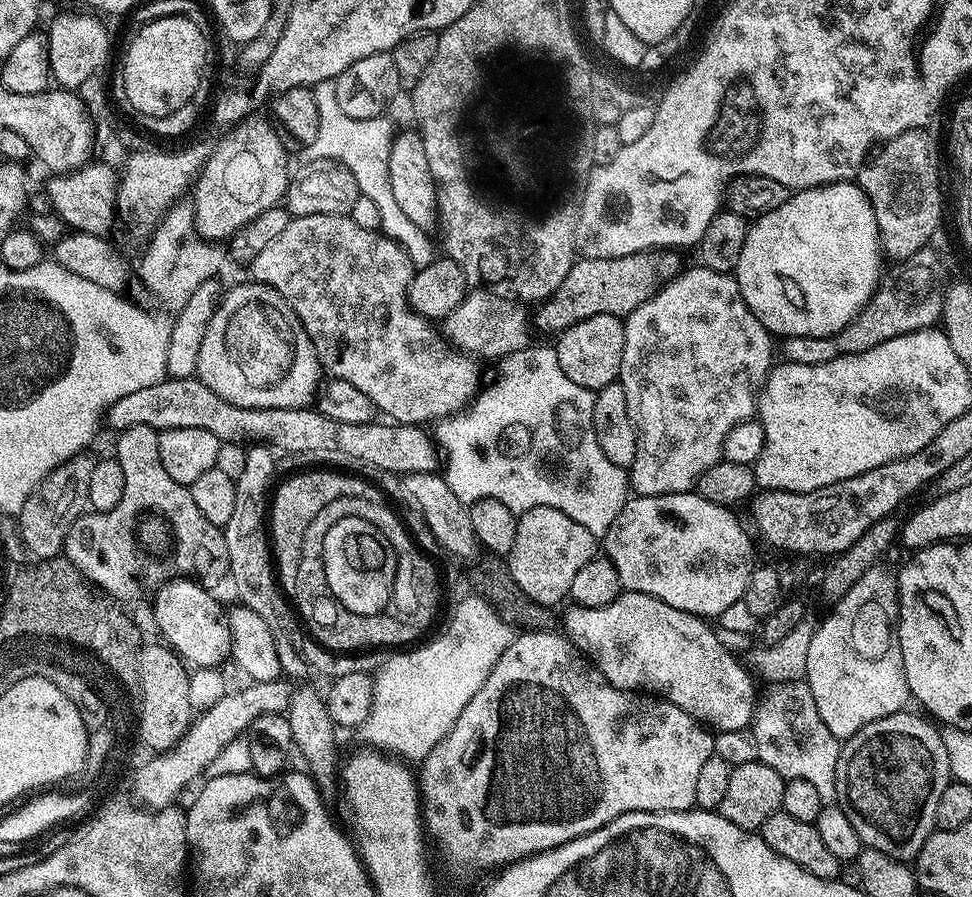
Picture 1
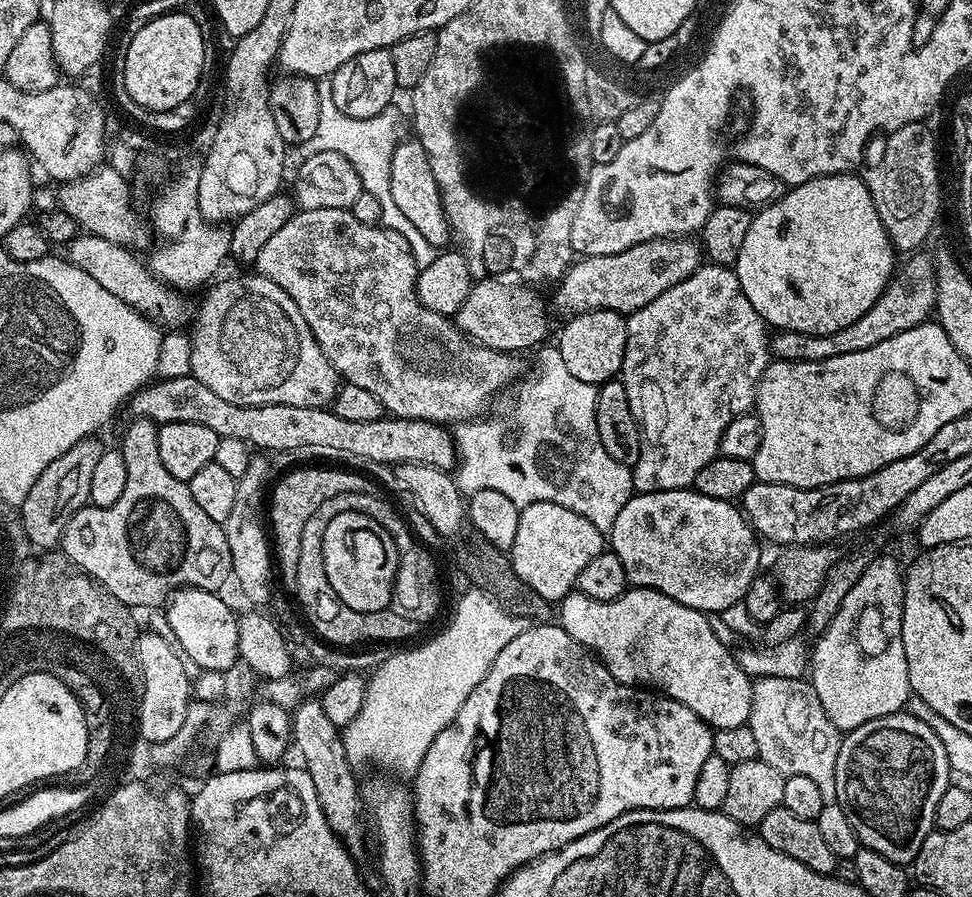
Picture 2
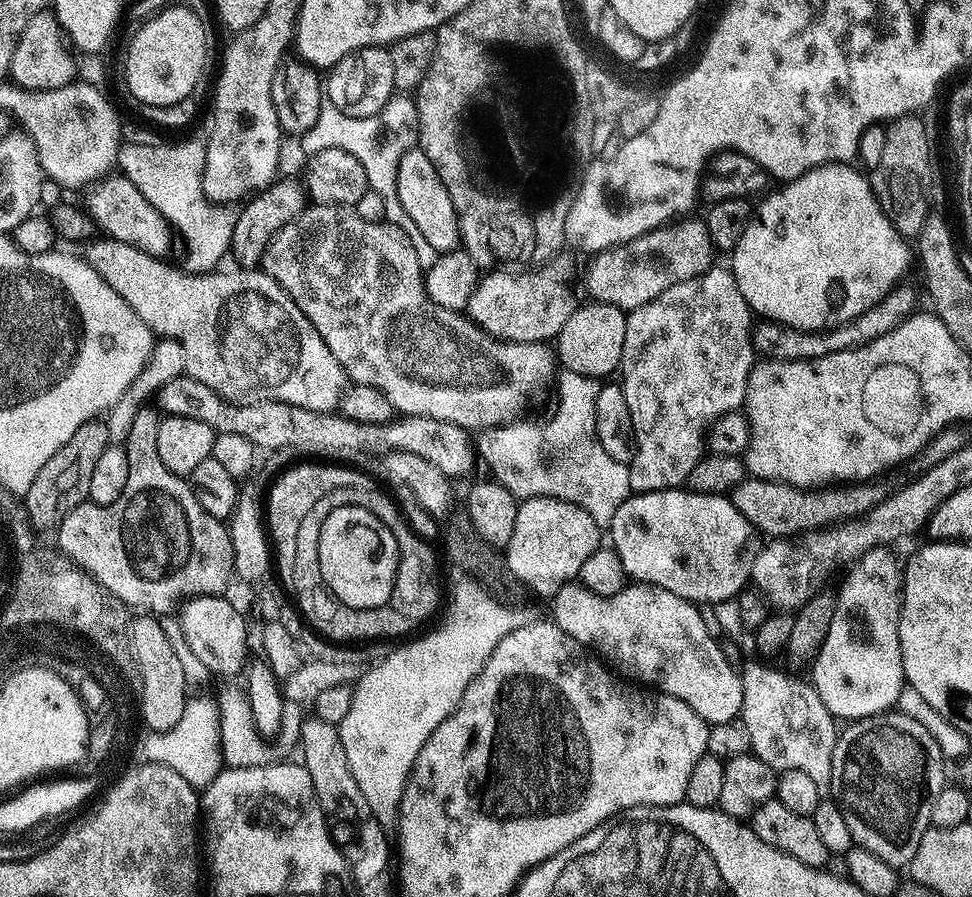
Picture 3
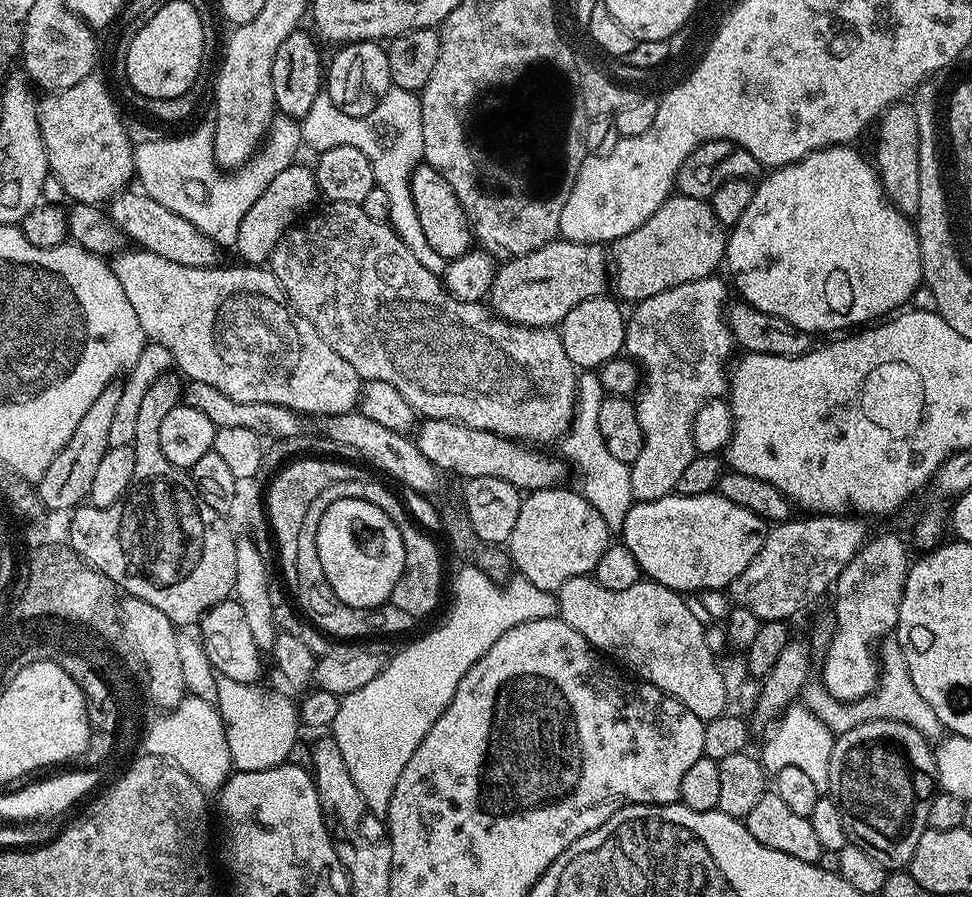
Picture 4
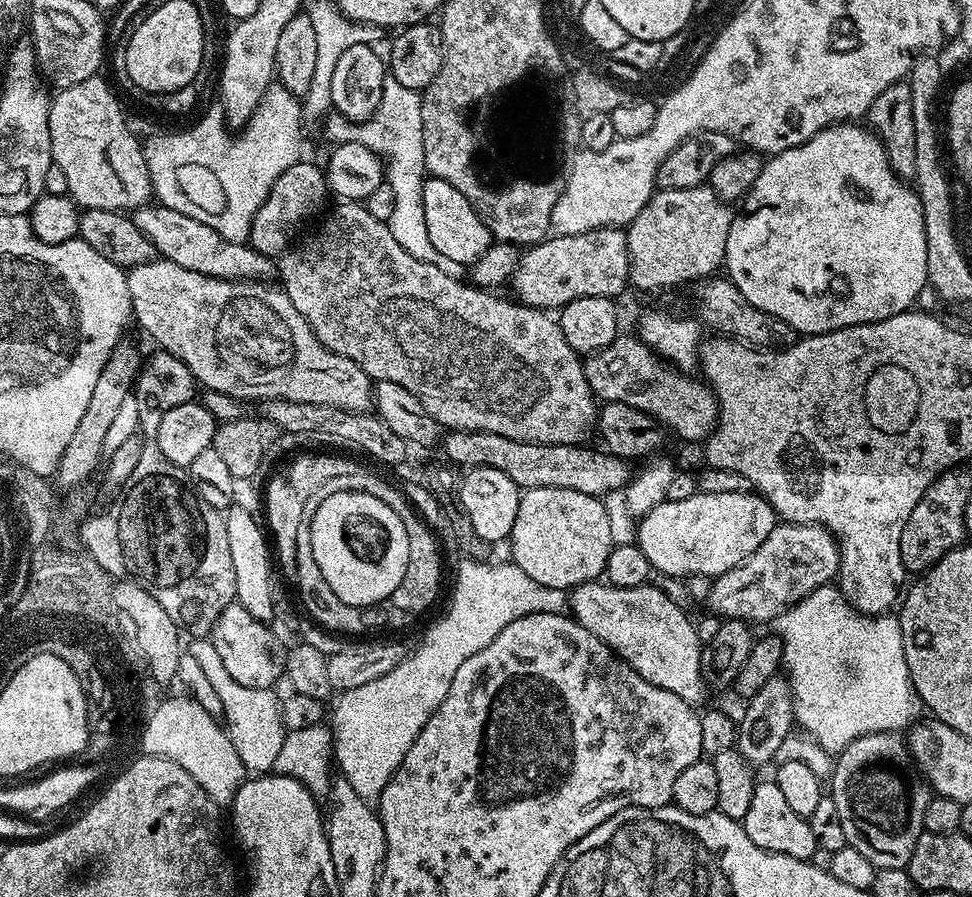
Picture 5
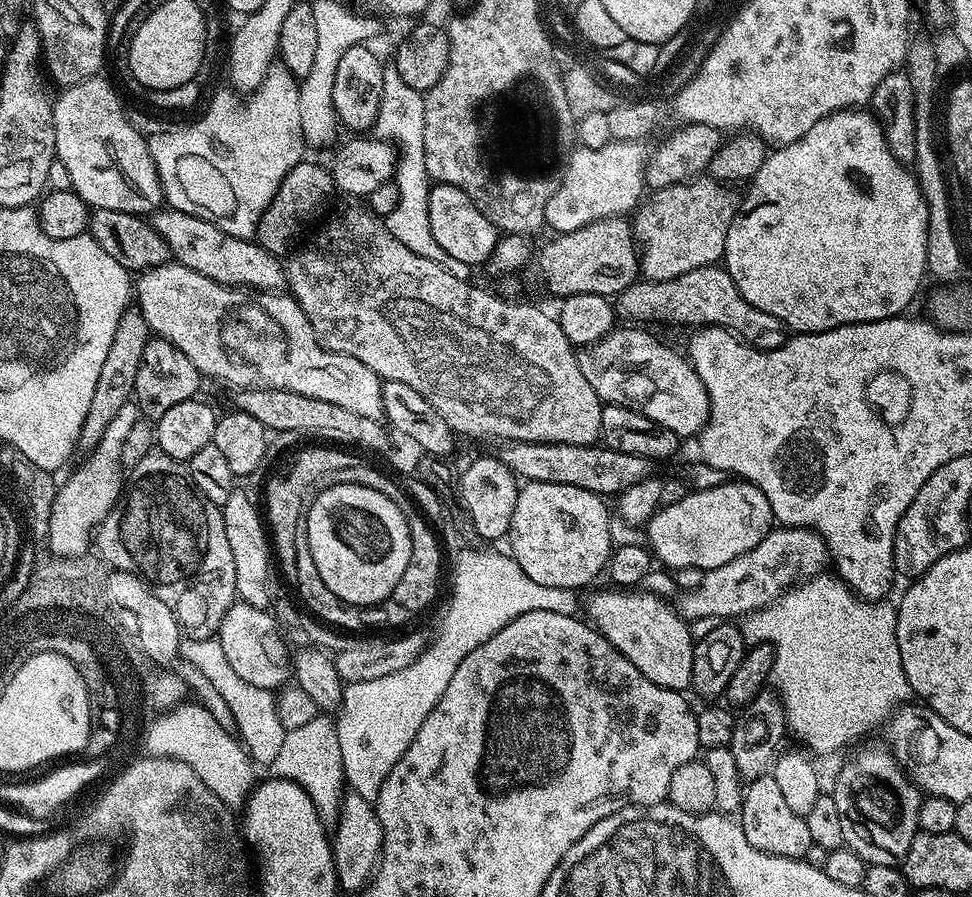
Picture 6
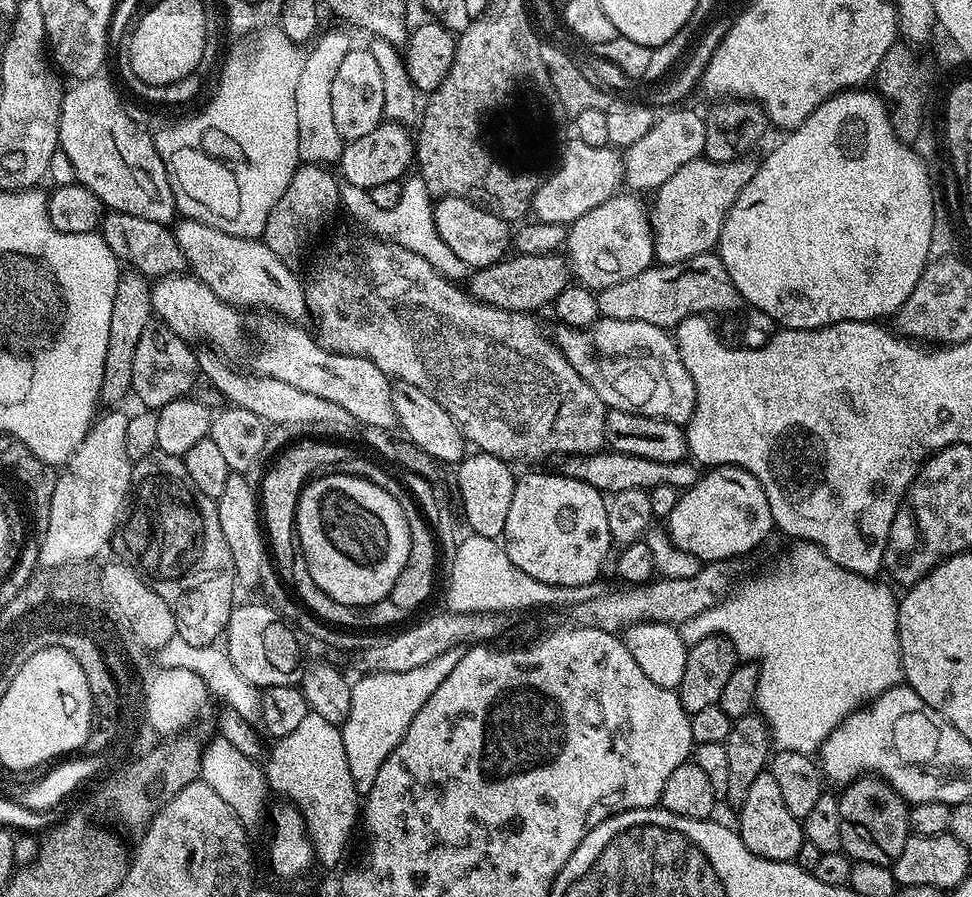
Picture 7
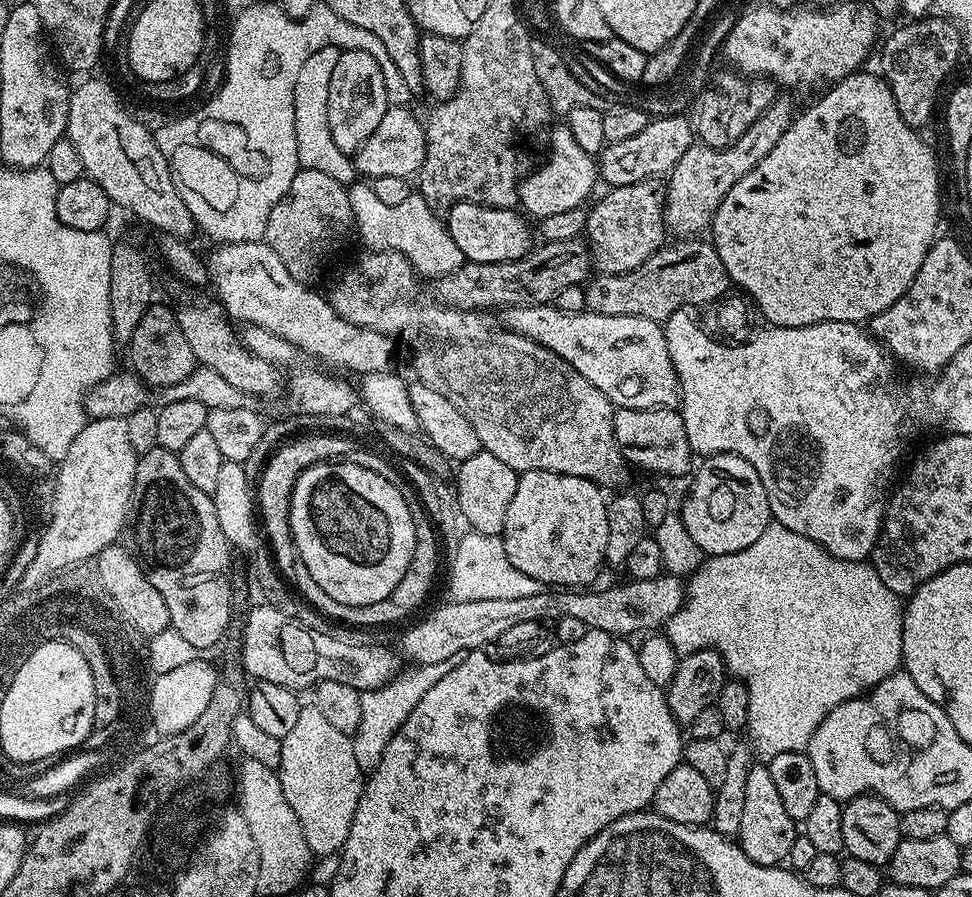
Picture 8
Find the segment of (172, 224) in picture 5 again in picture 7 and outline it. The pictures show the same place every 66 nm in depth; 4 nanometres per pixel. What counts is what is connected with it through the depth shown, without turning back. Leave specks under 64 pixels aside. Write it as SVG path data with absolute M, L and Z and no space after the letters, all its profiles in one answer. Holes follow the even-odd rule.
M180 218L175 221L174 231L178 250L188 263L187 271L195 276L214 294L219 300L227 304L235 304L241 310L267 310L273 314L279 314L286 320L293 322L303 321L303 316L309 315L310 309L304 297L304 284L291 272L289 261L278 258L270 246L266 246L263 239L251 240L250 238L238 238L234 234L226 234L214 226L206 226L206 222L198 222L187 218Z

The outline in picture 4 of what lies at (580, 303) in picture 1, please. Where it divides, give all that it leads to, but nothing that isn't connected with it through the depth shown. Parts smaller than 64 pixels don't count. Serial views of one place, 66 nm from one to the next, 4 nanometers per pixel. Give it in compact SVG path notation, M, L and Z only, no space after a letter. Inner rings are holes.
M673 194L662 202L662 206L658 206L658 210L654 210L654 214L650 214L650 218L646 218L646 222L642 222L642 226L638 226L638 230L630 230L630 234L615 241L614 248L616 256L614 252L610 260L610 280L614 292L616 288L615 295L621 301L639 302L654 294L662 294L662 290L713 275L717 271L716 267L719 264L721 267L726 260L726 228L718 222L708 200Z

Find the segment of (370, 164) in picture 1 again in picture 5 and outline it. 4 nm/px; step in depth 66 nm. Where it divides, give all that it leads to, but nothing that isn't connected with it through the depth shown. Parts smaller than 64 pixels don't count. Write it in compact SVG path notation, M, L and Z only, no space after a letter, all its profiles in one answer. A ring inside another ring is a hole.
M390 74L384 77L382 102L378 102L378 110L369 120L361 120L360 144L374 150L386 165L386 183L394 190L394 214L387 220L390 234L398 241L398 246L406 250L406 254L414 254L422 262L430 262L430 266L438 266L442 274L455 280L464 280L465 265L446 258L446 254L438 254L438 249L430 242L430 234L426 231L426 216L422 214L422 190L426 179L424 167L424 143L422 142L422 102L421 93L410 90L410 86L402 86Z

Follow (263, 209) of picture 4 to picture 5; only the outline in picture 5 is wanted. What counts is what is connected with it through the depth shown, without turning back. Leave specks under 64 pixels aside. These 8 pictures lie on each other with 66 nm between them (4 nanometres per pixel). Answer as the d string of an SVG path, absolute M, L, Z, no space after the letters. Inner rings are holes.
M298 162L282 173L274 182L270 194L266 194L266 202L258 206L258 214L254 214L247 243L263 256L279 257L281 252L288 251L297 239L300 227L330 200L330 189L325 169L316 164Z

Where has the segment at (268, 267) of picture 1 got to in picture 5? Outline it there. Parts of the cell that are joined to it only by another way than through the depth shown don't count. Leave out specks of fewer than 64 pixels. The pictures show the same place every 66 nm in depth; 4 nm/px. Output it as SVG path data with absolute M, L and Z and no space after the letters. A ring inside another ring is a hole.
M340 202L337 208L309 234L308 237L297 239L295 243L289 247L288 251L281 252L278 257L278 276L280 272L279 287L290 298L290 302L294 302L294 310L298 310L298 314L302 314L302 318L306 318L306 322L314 330L314 334L320 339L332 352L337 352L340 356L350 358L365 374L373 381L385 380L386 382L398 382L398 386L406 386L410 390L410 394L414 394L414 398L418 398L418 402L422 402L422 406L426 406L426 410L431 414L437 422L448 430L459 430L461 432L489 432L490 434L502 434L506 438L514 438L522 442L530 442L531 444L580 444L583 436L588 431L593 431L598 415L598 401L593 393L592 387L586 382L586 374L584 373L584 361L581 353L575 352L570 346L570 342L566 342L566 338L560 329L560 321L555 315L549 314L543 308L528 308L524 304L517 302L515 299L503 300L500 296L494 296L491 291L480 287L469 286L464 280L455 280L446 274L442 274L442 270L438 270L438 266L430 266L430 262L422 262L418 258L414 258L414 254L406 254L406 250L402 250L402 246L398 246L398 241L394 238L394 234L390 234L387 223L378 218L373 218L370 210L364 208L360 202Z

